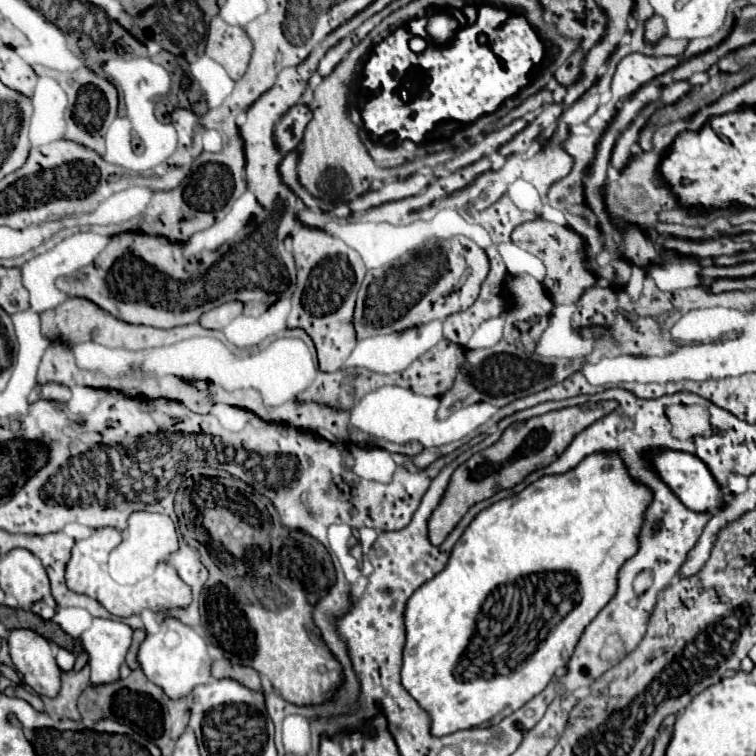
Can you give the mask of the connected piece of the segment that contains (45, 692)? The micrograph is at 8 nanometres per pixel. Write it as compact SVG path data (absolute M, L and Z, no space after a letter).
M12 629L8 649L12 663L22 673L26 685L42 697L58 695L62 671L56 665L50 641L32 629Z

